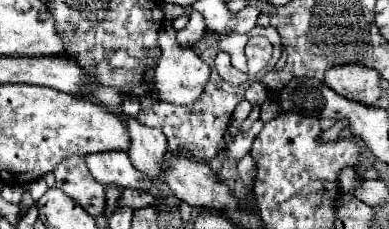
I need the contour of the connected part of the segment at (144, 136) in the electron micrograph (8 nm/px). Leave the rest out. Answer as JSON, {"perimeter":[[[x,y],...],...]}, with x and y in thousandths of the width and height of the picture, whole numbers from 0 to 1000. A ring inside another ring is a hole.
{"perimeter":[[[303,502],[334,590],[334,703],[350,738],[365,738],[386,782],[406,782],[411,773],[411,721],[416,721],[416,677],[432,642],[427,590],[416,581],[416,563],[396,563],[380,546],[365,546],[350,511],[329,511],[329,502]]]}

